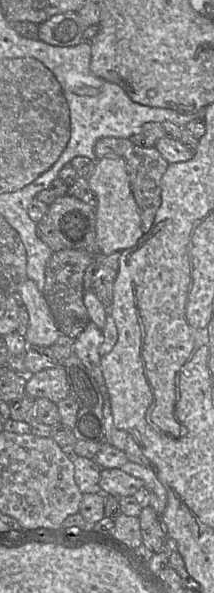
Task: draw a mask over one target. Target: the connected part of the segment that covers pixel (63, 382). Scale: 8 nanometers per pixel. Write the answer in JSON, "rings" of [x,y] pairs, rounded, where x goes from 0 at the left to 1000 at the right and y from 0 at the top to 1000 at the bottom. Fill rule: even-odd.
{"rings":[[[290,614],[126,631],[121,664],[173,673],[220,671],[252,680],[322,669],[322,648]]]}

